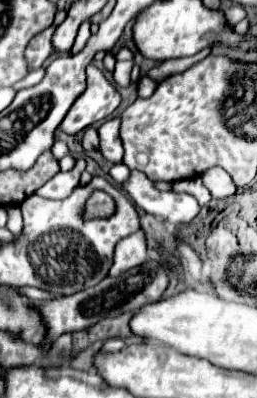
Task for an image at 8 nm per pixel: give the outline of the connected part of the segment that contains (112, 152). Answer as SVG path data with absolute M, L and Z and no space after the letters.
M113 117L99 127L99 139L101 139L99 149L101 149L103 157L109 159L111 163L121 163L123 145L121 145L121 137L119 137L119 117Z

